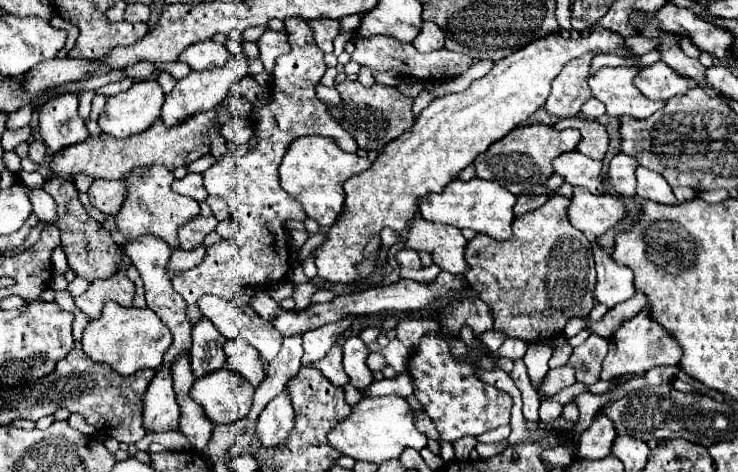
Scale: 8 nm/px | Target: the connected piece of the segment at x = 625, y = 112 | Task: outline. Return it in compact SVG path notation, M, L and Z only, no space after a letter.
M634 66L600 68L588 80L594 98L598 98L606 106L606 114L648 118L656 110L664 108L664 102L644 98L644 94L640 94L640 90L634 86L638 72L640 70Z

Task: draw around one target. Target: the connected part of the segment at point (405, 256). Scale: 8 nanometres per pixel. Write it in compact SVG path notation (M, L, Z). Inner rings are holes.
M400 248L396 252L396 262L400 266L406 266L406 268L414 268L414 270L420 270L420 256L416 250L410 250L410 248Z

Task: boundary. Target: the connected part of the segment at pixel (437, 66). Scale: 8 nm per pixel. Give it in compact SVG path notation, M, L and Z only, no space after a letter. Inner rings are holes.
M390 36L358 38L356 40L356 50L352 52L352 60L360 62L360 64L372 68L372 70L378 70L378 72L394 70L394 72L406 74L406 76L412 76L412 74L432 74L432 76L428 76L432 80L460 76L460 74L464 74L468 70L468 64L472 62L472 58L468 58L464 54L458 54L458 52L450 52L446 48L436 50L436 52L428 52L428 54L420 54L412 44L398 42L396 38L390 38Z

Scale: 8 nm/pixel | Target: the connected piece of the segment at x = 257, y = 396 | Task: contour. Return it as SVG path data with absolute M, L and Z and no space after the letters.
M300 336L284 338L280 354L268 364L266 378L264 378L264 382L254 392L254 404L252 404L252 410L248 414L248 420L256 422L260 412L264 410L264 406L274 398L274 394L284 390L288 380L296 374L296 370L300 370L302 354L304 352L302 352Z

